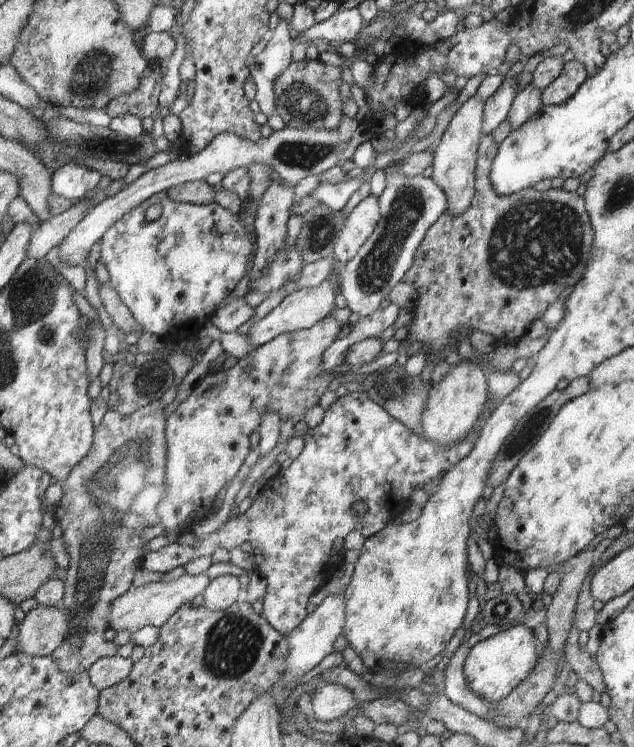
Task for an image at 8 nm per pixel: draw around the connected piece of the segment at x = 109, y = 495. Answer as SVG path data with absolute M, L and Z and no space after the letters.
M154 400L154 402L150 402L150 404L147 404L129 415L121 415L116 411L108 410L103 416L101 423L94 428L92 446L90 450L88 450L88 454L74 466L70 474L66 477L66 480L62 480L62 482L59 483L62 487L62 498L60 498L60 502L58 502L58 506L55 508L54 518L55 522L62 529L61 537L62 540L64 540L64 545L61 548L66 549L66 552L70 555L70 564L67 568L68 572L66 572L65 595L62 600L62 606L68 614L72 616L70 622L68 622L68 636L66 640L51 654L52 658L54 658L54 662L58 664L58 668L60 668L62 672L68 672L68 674L72 674L72 672L84 672L84 670L90 668L99 658L113 657L118 654L119 646L114 641L110 642L104 638L104 632L108 629L106 618L108 618L108 614L110 614L111 602L114 602L119 596L122 596L125 592L130 590L130 587L133 585L134 572L142 566L142 558L144 558L143 549L146 542L140 538L140 530L148 526L153 527L158 520L156 508L158 508L158 502L160 502L162 496L164 496L166 456L168 456L168 444L166 444L166 434L164 432L167 425L166 419L164 418L164 409L165 407L160 400Z

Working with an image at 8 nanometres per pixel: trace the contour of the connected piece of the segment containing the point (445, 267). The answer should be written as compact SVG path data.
M492 134L484 135L477 151L472 205L457 218L446 212L430 226L412 267L402 280L412 283L419 292L411 309L414 323L407 337L408 357L427 351L426 364L442 363L456 351L462 338L468 336L464 327L471 332L479 330L490 334L498 340L498 344L508 342L508 338L515 341L523 337L531 322L542 318L548 306L554 304L566 288L582 279L590 260L593 232L584 199L565 189L551 188L540 192L534 187L510 196L498 196L489 182L492 160L496 158L498 150L500 144L496 144Z

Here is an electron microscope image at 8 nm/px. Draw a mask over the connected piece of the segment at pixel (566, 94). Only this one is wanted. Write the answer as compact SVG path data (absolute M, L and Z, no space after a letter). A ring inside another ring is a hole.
M576 59L564 63L560 76L542 91L542 105L558 106L571 99L588 78L586 68Z

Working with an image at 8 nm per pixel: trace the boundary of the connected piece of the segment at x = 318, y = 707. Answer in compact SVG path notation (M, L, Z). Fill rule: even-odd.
M321 684L311 694L315 719L322 722L334 721L358 706L351 690L339 684Z

